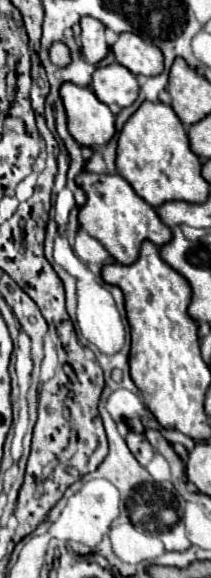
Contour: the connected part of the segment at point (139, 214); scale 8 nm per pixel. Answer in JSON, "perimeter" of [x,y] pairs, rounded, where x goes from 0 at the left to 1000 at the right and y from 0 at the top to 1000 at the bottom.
{"perimeter":[[[398,294],[360,304],[360,318],[408,332],[408,353],[370,370],[379,394],[483,419],[483,426],[550,446],[550,453],[635,457],[682,415],[711,415],[739,426],[806,419],[806,394],[768,388],[739,363],[692,353],[569,301],[445,301]]]}

